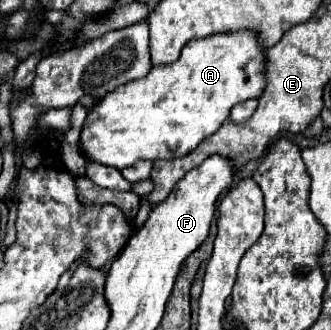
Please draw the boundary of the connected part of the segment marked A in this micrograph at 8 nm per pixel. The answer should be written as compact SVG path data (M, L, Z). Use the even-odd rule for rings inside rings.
M221 33L201 41L189 41L183 47L181 57L175 63L153 67L143 79L119 85L109 95L105 95L95 107L87 111L81 129L81 153L91 163L109 165L115 169L131 167L135 161L157 161L157 159L177 159L191 153L203 139L213 135L223 121L229 119L233 105L259 99L265 89L265 51L257 45L255 33Z

